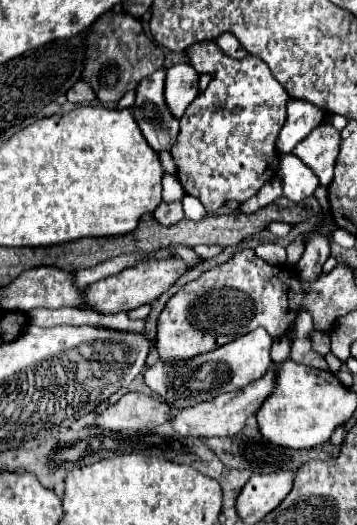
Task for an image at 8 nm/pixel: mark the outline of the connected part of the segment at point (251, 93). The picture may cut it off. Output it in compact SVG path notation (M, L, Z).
M216 42L192 44L186 52L196 72L210 72L214 80L180 118L178 142L170 154L178 166L178 180L184 192L196 196L206 212L214 214L226 202L248 200L264 182L276 176L276 138L286 120L286 102L290 96L276 82L268 64L256 56L248 54L242 60L228 58Z

